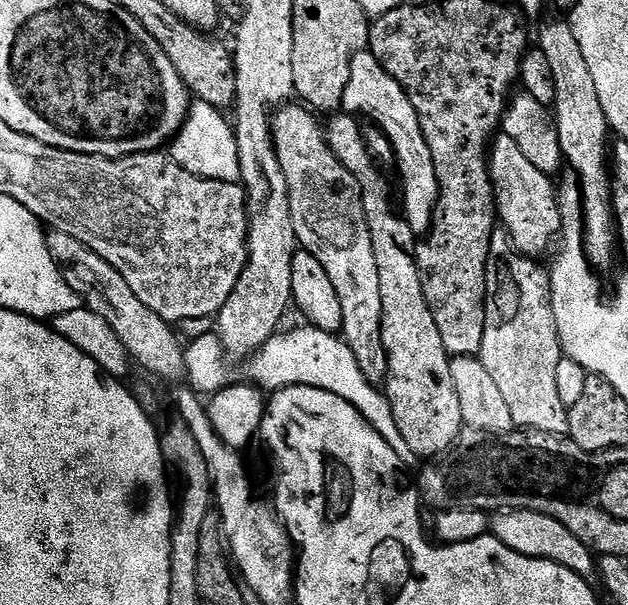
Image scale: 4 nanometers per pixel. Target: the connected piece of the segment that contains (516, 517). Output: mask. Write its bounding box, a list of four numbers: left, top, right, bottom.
[489,509,600,584]

